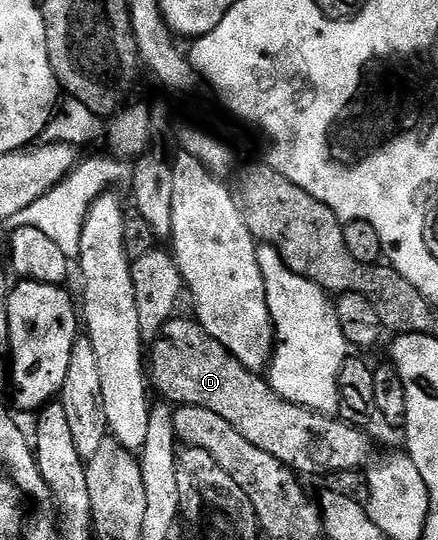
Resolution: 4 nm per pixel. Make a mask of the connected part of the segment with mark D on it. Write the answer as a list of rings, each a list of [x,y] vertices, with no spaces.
[[[173,317],[160,330],[160,335],[154,339],[150,346],[150,357],[146,362],[146,370],[150,375],[150,386],[153,391],[161,394],[160,398],[175,404],[177,407],[197,406],[198,408],[210,408],[210,412],[222,416],[226,424],[238,428],[254,448],[262,448],[262,452],[270,452],[274,460],[278,460],[283,466],[288,466],[296,471],[297,475],[321,474],[327,476],[337,474],[343,470],[360,470],[363,462],[368,458],[368,437],[365,431],[349,426],[347,422],[341,422],[339,417],[319,414],[296,402],[288,402],[280,398],[272,391],[272,385],[267,377],[261,376],[253,370],[247,370],[238,359],[230,356],[210,332],[200,327],[200,323],[191,317]]]

